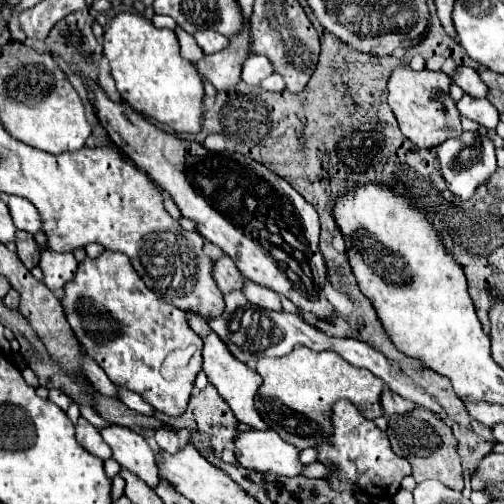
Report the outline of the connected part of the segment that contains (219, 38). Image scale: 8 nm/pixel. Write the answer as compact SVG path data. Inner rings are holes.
M197 30L197 34L193 34L193 38L197 40L197 44L201 46L201 50L205 54L219 52L227 46L227 38L223 34L217 34L215 30Z

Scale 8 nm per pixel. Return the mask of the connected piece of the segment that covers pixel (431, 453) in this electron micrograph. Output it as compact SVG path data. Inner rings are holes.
M415 408L405 414L389 416L387 436L391 440L393 452L407 458L413 468L415 482L423 482L435 478L449 486L451 490L463 490L463 476L461 476L461 456L457 454L457 440L453 438L453 430L437 418L433 412L425 408Z

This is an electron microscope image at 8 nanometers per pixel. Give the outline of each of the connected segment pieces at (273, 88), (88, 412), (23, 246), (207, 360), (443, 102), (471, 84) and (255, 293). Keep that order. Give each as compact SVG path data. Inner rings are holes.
M271 74L267 76L261 84L259 84L263 90L269 90L269 92L281 92L283 90L283 78L279 74Z
M80 405L79 407L80 407L81 416L84 417L86 420L88 420L95 427L104 428L105 426L110 426L113 424L113 423L107 422L107 420L104 420L103 418L101 418L93 410L93 408L91 408L91 406Z
M17 232L17 238L15 238L15 244L17 244L17 256L23 260L23 264L31 270L33 266L39 264L39 256L41 256L41 250L35 242L35 238L29 234L29 232Z
M187 312L187 320L189 326L195 334L201 336L203 340L203 370L209 378L209 382L217 388L217 392L227 400L227 404L231 406L235 418L243 424L249 424L257 430L265 430L265 422L261 420L261 416L257 414L255 406L253 406L253 396L257 392L257 388L261 386L261 376L253 370L249 370L243 362L237 362L237 358L233 358L233 354L229 354L229 350L225 350L225 344L221 342L221 338L217 338L217 334L213 334L213 330L209 330L209 324L205 318L201 318L201 314L197 312Z
M397 66L387 82L389 90L389 106L399 120L401 132L419 148L435 148L437 144L445 142L451 136L459 136L461 128L461 114L449 94L451 78L443 72L433 70L413 70L411 66Z
M459 66L455 76L453 76L453 82L457 86L461 86L473 98L485 98L487 96L487 86L481 82L479 74L469 66Z
M247 280L245 286L243 286L243 294L251 304L257 304L257 306L267 308L267 310L283 310L279 294L269 290L269 288L265 288L265 286L257 286L255 282Z

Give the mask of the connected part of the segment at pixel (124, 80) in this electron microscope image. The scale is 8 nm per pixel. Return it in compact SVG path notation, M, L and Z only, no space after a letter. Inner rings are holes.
M119 12L105 26L103 38L103 54L111 64L117 90L133 110L175 128L175 132L199 132L203 80L197 68L181 58L173 30L159 30L149 18Z

